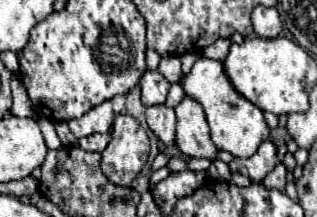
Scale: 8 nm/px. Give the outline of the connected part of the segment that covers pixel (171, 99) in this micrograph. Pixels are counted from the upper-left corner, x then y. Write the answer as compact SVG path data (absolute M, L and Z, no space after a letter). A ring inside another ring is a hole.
M177 82L177 84L171 84L171 88L169 88L169 94L167 94L167 106L177 106L179 102L181 102L181 98L183 98L183 88L181 88L181 84Z

